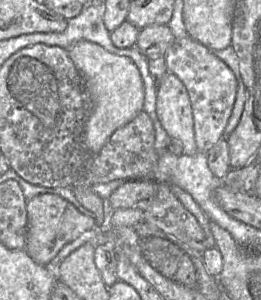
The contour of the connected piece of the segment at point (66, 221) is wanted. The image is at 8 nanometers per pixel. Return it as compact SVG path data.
M39 194L27 201L25 250L38 264L47 266L59 251L84 232L97 228L97 220L81 214L71 203L55 194Z

